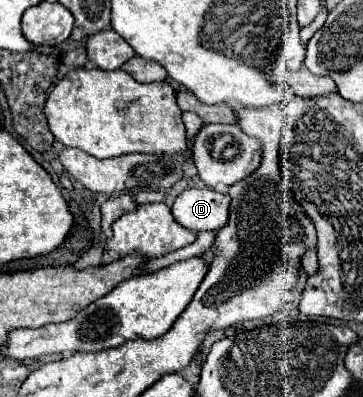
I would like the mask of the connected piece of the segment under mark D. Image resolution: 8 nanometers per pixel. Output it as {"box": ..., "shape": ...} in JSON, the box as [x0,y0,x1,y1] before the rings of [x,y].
{"box":[171,187,229,231],"shape":[[[209,187],[187,189],[177,195],[171,213],[179,225],[199,231],[219,231],[229,217],[229,195],[221,195]]]}

